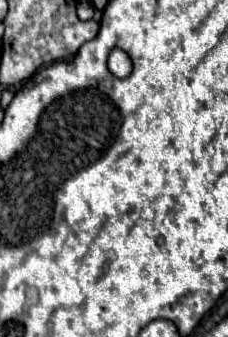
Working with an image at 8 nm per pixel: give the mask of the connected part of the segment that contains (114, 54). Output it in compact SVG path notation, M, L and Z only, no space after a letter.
M113 48L111 54L109 54L109 60L107 60L107 66L109 66L110 72L117 78L125 78L132 72L133 64L125 52L121 48Z

